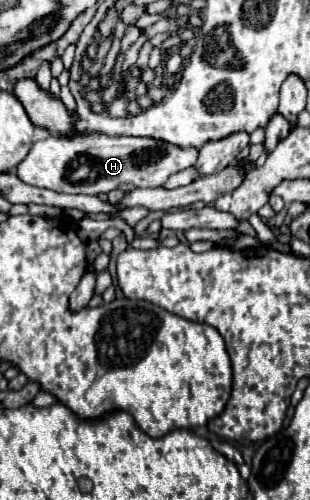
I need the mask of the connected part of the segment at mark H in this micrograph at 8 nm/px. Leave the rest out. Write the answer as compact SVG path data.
M87 133L77 139L61 139L49 135L37 141L29 155L19 163L17 177L35 187L45 187L57 193L107 195L111 189L133 191L139 187L161 187L169 175L195 165L199 149L177 147L165 141L147 137L109 137L101 133Z

